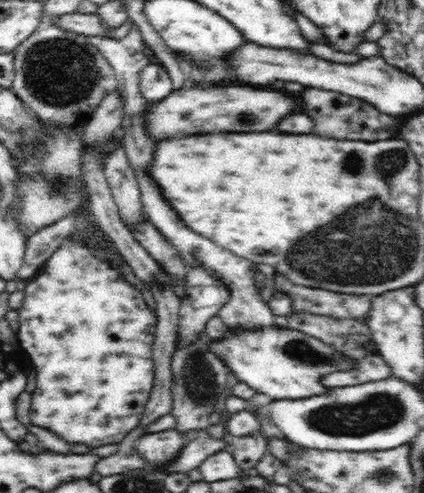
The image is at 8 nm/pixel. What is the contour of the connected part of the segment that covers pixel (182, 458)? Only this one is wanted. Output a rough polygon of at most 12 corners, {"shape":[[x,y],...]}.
{"shape":[[205,432],[191,440],[164,474],[191,472],[216,452],[228,450],[223,439]]}

